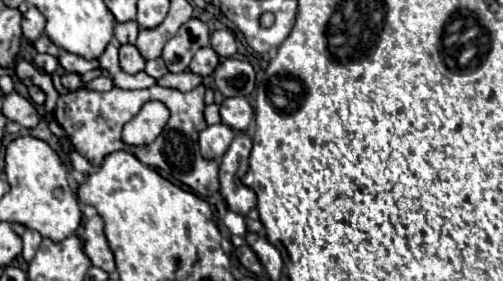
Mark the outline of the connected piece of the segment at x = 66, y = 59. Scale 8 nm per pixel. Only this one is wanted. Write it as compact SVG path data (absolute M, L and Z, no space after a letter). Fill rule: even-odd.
M62 51L62 55L58 57L58 61L60 61L60 65L62 65L66 71L72 71L72 73L78 73L78 75L84 75L84 73L88 73L88 71L100 67L98 59L84 59L84 57L80 57L80 55L66 53L66 51Z

